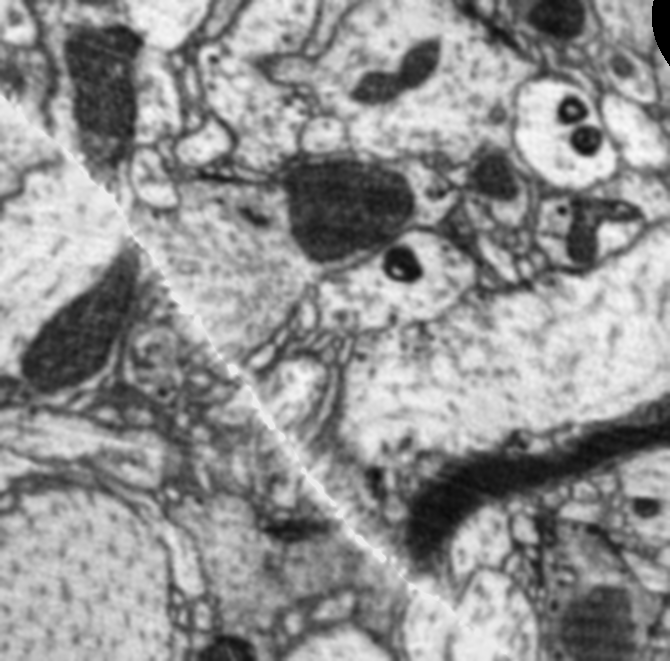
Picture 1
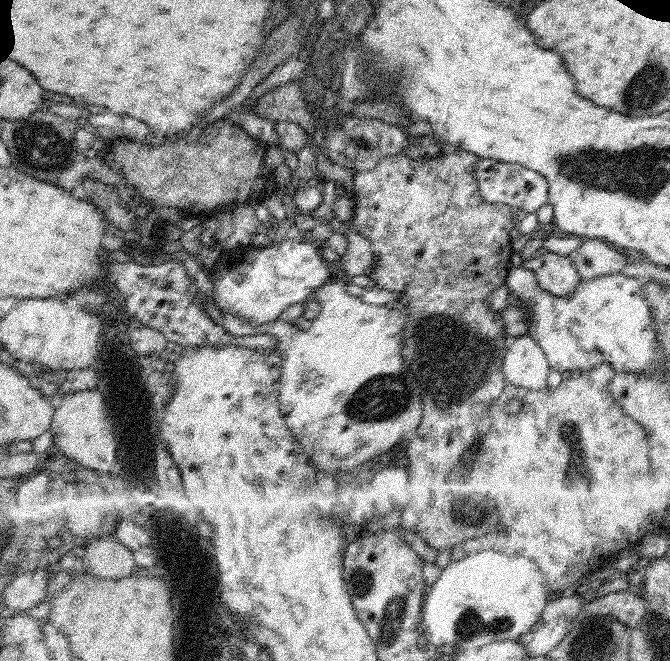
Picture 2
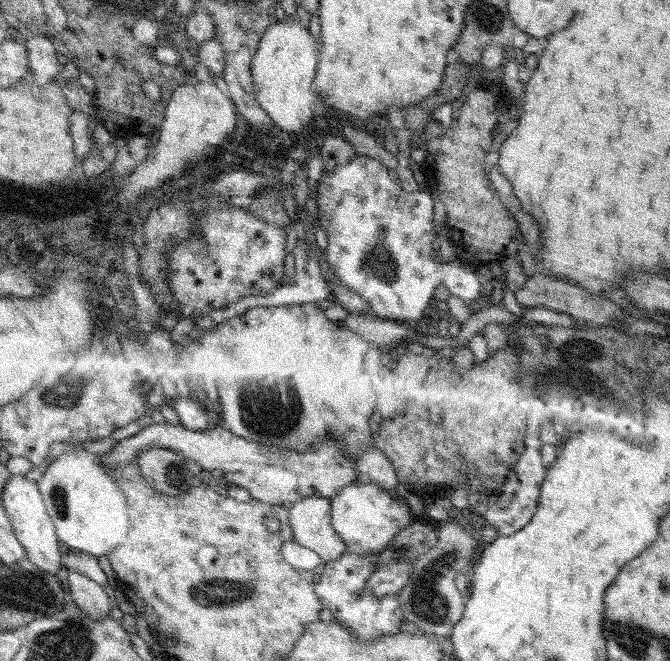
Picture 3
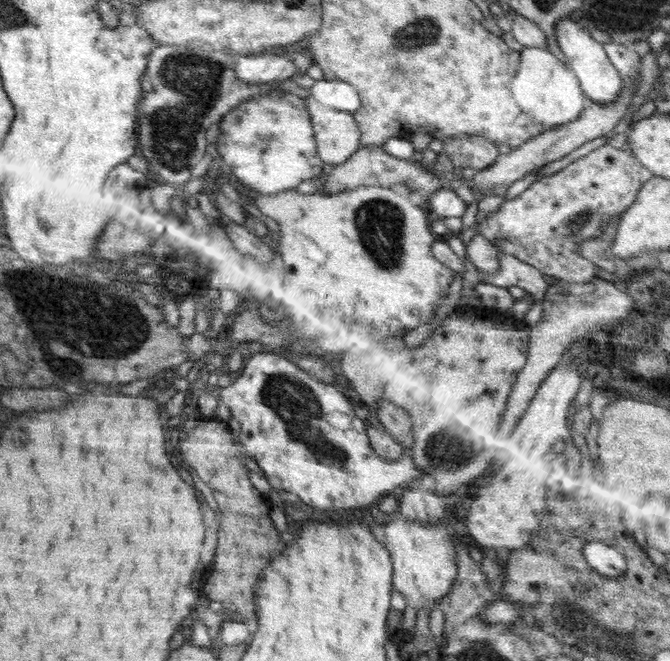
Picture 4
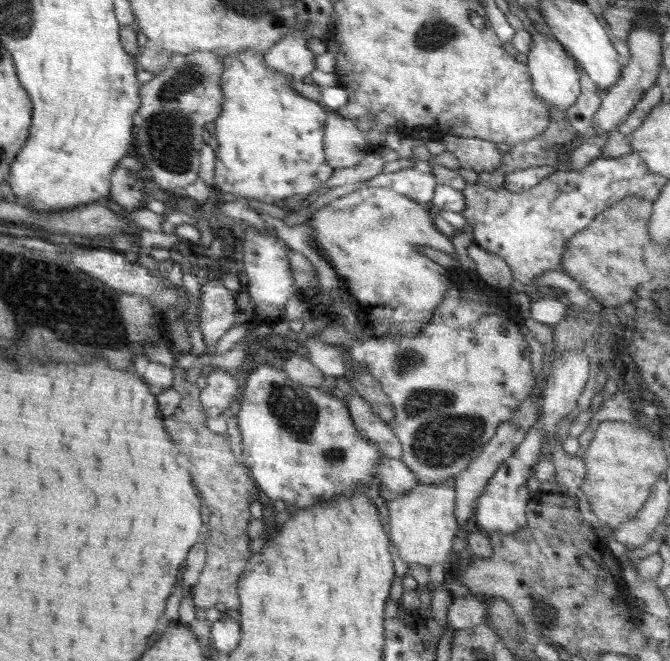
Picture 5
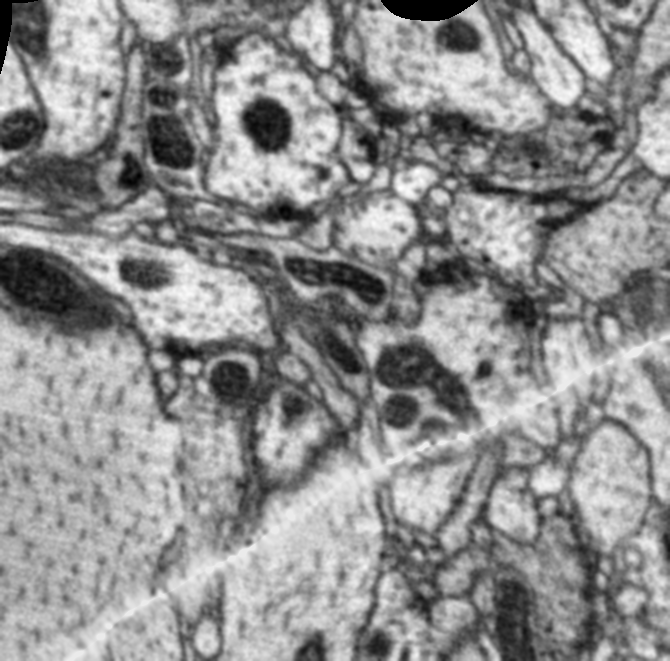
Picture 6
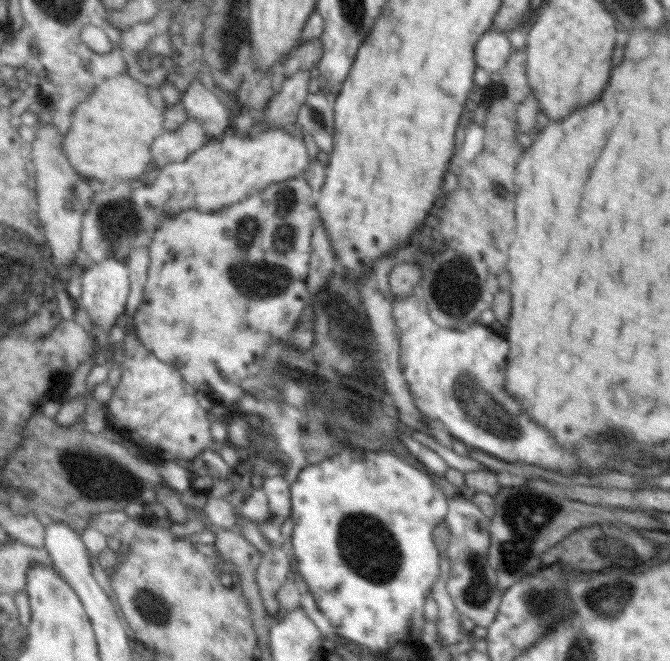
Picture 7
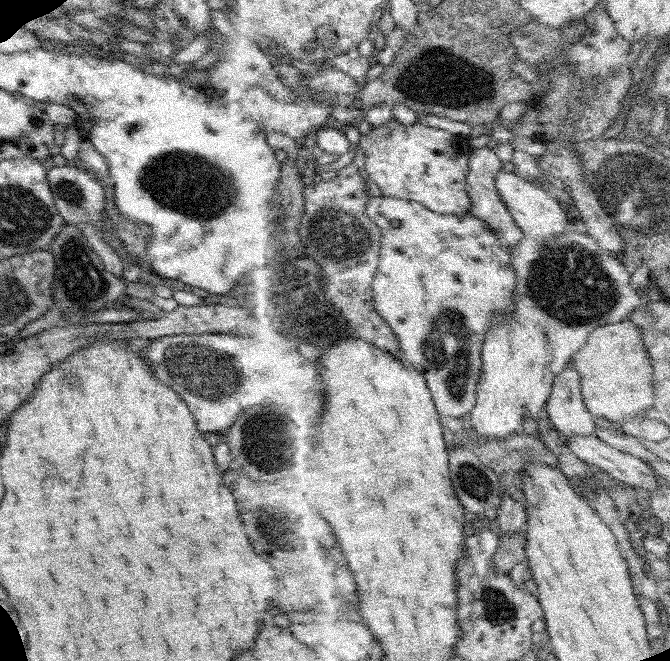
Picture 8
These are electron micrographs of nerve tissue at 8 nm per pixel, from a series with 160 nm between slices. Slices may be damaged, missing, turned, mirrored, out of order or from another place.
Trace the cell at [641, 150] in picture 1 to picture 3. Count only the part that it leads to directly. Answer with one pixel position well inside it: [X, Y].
[20, 499]

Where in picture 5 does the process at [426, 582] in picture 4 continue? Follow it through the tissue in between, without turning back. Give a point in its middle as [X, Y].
[423, 523]

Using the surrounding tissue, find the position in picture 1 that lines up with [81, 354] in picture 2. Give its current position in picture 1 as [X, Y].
[429, 563]

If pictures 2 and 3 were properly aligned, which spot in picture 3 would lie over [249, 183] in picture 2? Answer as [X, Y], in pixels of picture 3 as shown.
[473, 230]

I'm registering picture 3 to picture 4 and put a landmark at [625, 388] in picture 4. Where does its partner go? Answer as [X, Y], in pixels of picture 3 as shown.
[49, 206]

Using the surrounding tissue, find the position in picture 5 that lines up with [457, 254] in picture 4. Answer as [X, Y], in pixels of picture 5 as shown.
[469, 259]

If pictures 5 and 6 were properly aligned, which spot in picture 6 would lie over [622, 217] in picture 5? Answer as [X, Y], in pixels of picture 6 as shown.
[615, 222]

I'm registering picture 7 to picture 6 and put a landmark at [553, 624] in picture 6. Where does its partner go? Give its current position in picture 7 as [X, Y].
[188, 15]

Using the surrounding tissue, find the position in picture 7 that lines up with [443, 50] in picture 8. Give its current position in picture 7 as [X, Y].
[77, 497]

